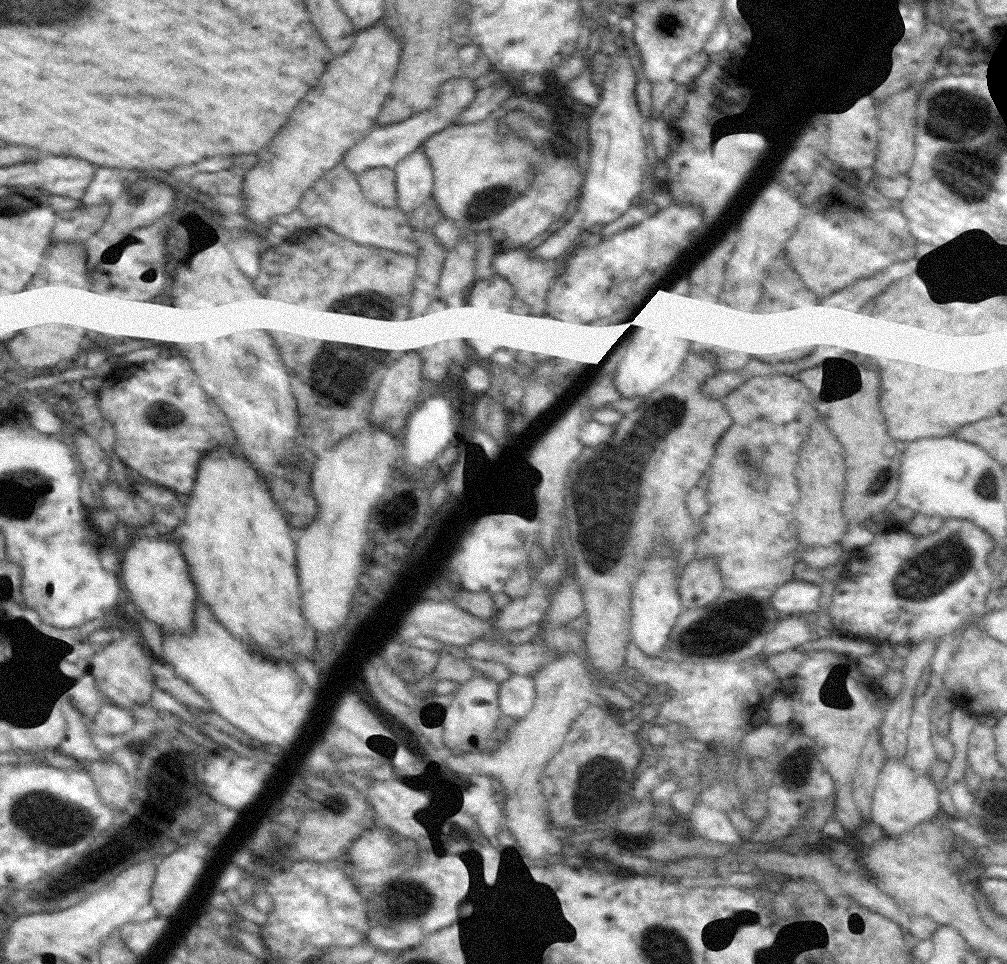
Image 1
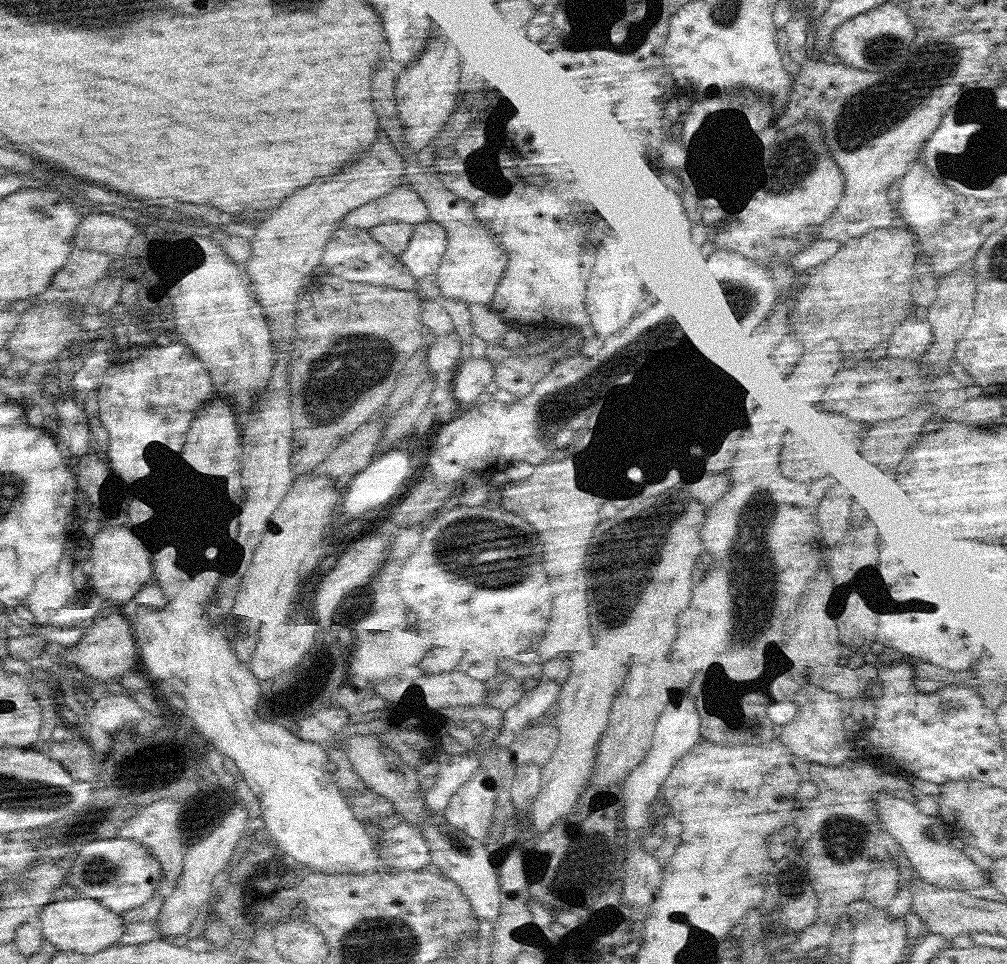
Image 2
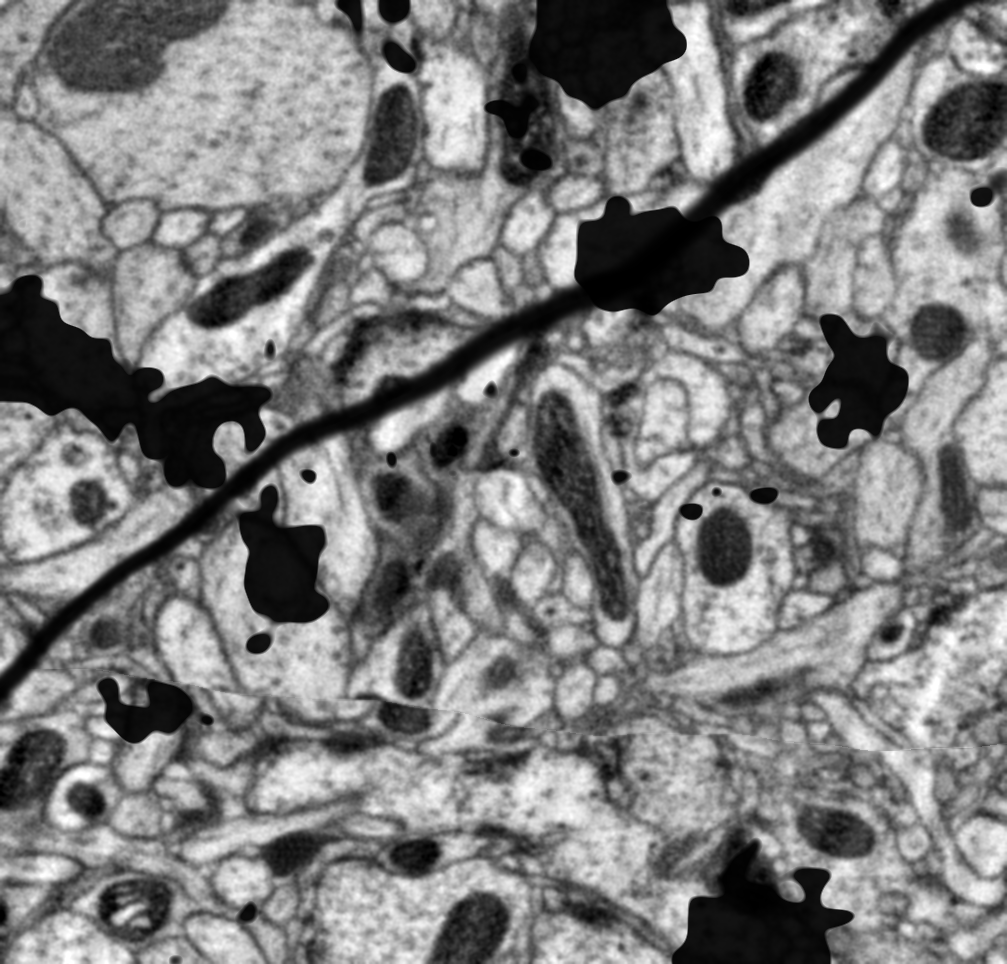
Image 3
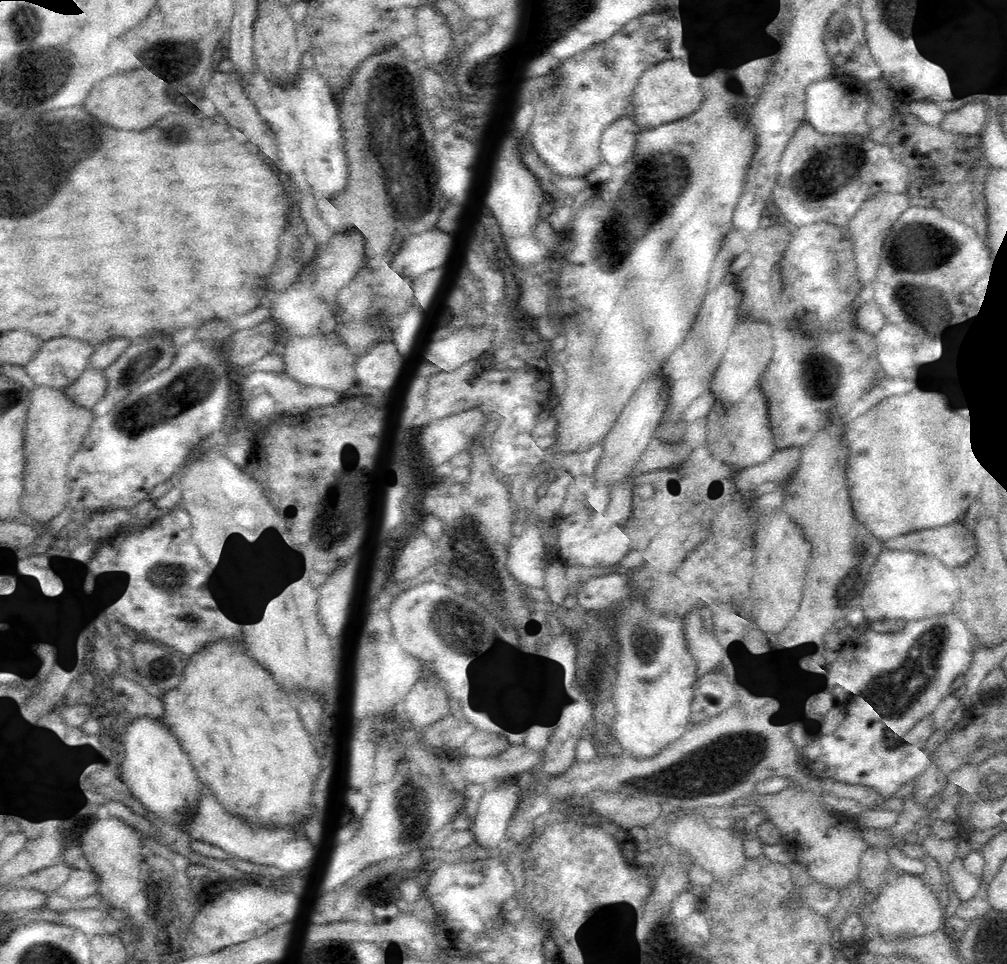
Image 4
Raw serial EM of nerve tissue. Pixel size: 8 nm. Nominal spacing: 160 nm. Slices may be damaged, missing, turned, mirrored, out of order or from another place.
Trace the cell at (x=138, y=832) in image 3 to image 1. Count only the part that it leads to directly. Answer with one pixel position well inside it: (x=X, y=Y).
(x=113, y=785)

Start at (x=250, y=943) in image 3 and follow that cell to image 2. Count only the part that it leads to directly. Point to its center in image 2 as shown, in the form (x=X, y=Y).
(x=76, y=924)

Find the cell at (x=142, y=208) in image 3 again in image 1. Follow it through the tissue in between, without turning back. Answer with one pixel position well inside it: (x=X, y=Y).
(x=2, y=157)

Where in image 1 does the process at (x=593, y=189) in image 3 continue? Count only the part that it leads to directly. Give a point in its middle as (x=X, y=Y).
(x=385, y=146)

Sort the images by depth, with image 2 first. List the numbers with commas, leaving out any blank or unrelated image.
2, 1, 4, 3

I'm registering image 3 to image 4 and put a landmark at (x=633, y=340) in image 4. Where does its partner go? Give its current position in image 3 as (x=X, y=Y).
(x=752, y=273)

